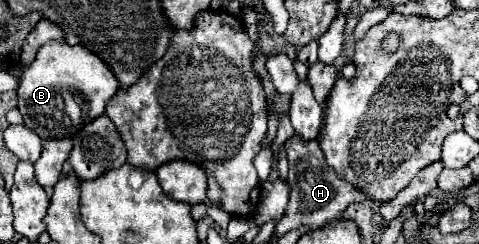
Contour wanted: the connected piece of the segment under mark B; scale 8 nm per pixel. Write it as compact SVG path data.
M66 42L44 44L36 60L24 68L18 88L18 110L24 124L32 128L42 140L74 136L88 122L104 114L108 100L120 90L114 72L96 54L84 46L70 46Z

